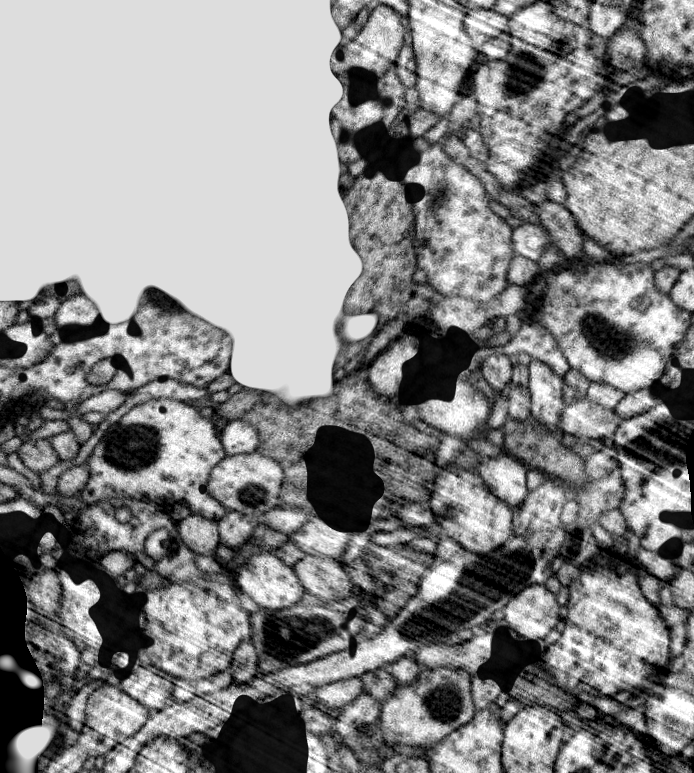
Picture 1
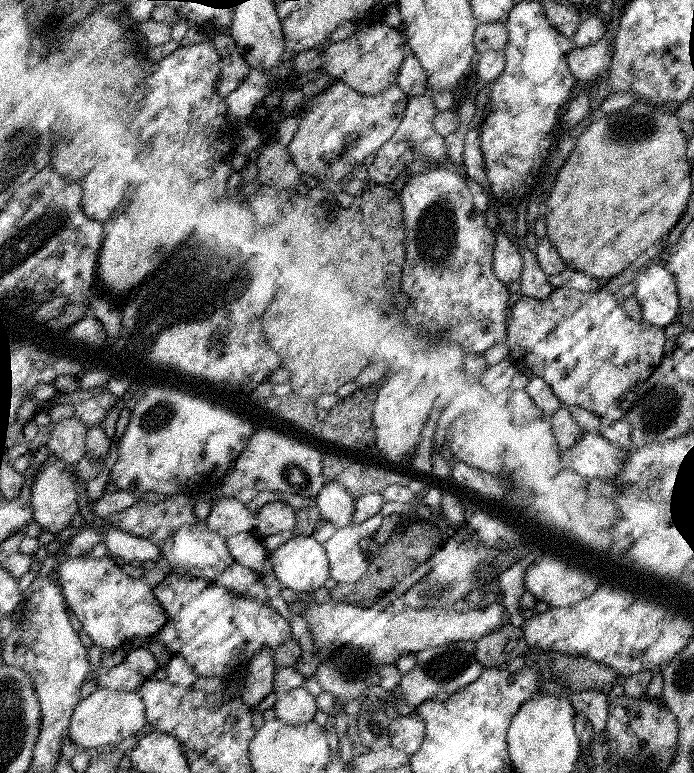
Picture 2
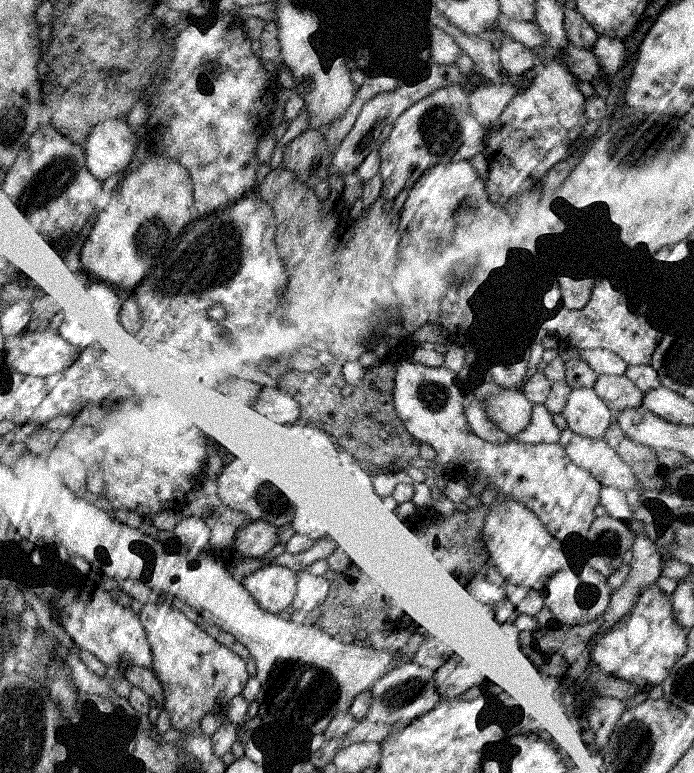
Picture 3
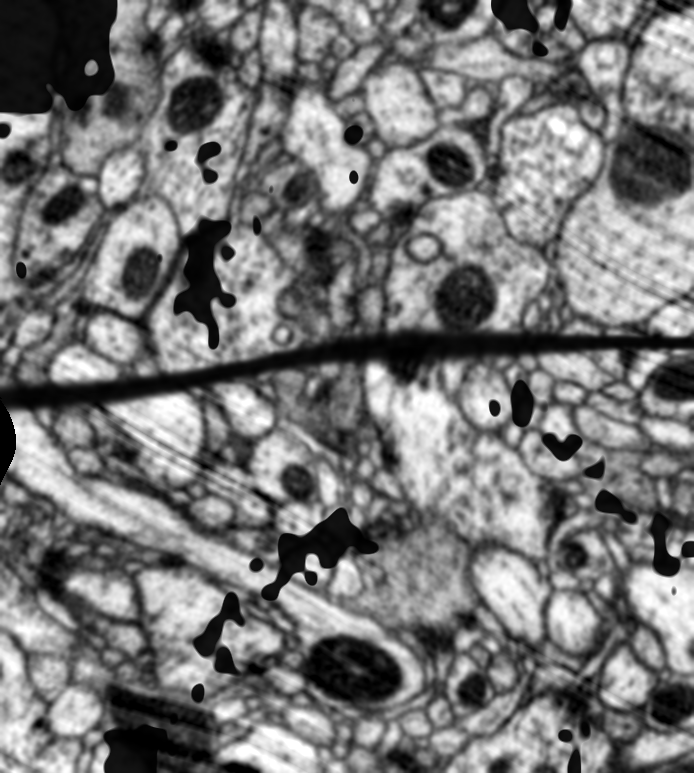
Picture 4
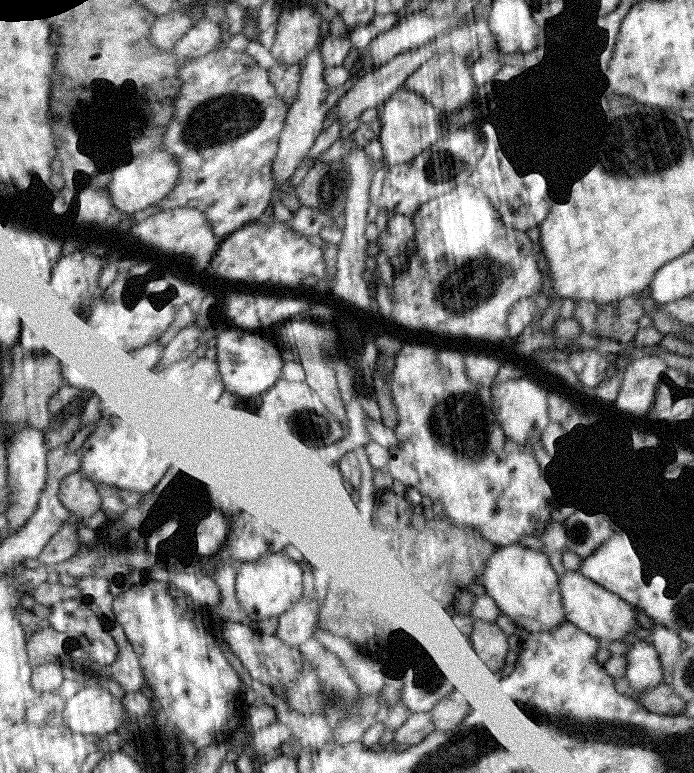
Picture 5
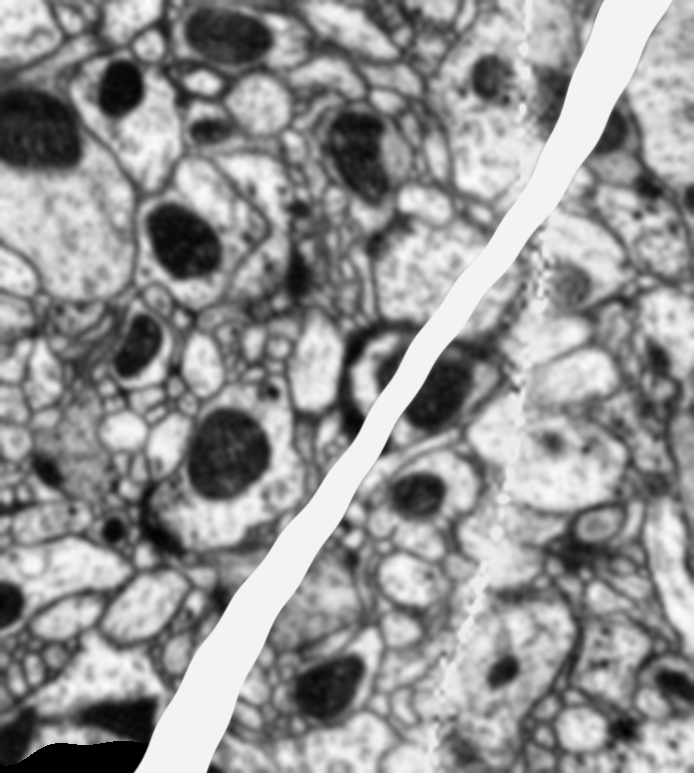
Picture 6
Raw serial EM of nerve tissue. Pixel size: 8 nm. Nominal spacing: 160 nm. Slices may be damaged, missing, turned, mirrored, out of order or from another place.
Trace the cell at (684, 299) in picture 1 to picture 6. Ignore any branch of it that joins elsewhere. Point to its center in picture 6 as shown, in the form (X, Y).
(14, 275)

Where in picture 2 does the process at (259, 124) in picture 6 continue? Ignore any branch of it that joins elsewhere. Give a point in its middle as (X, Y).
(371, 60)

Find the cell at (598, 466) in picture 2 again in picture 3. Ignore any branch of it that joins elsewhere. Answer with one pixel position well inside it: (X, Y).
(675, 409)

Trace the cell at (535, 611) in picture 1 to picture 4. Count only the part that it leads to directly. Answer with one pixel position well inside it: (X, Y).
(570, 622)

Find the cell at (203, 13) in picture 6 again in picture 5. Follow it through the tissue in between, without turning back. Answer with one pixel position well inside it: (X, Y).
(443, 78)

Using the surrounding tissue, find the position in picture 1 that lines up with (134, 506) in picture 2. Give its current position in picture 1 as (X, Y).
(113, 517)

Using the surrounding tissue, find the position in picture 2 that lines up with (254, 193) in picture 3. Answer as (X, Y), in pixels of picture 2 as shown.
(236, 203)

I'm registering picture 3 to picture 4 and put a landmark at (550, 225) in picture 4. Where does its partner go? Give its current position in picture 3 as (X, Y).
(534, 199)

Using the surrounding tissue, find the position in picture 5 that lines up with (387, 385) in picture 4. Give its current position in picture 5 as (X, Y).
(415, 388)

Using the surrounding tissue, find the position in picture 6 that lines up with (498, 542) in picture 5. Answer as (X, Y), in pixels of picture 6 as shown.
(183, 551)

